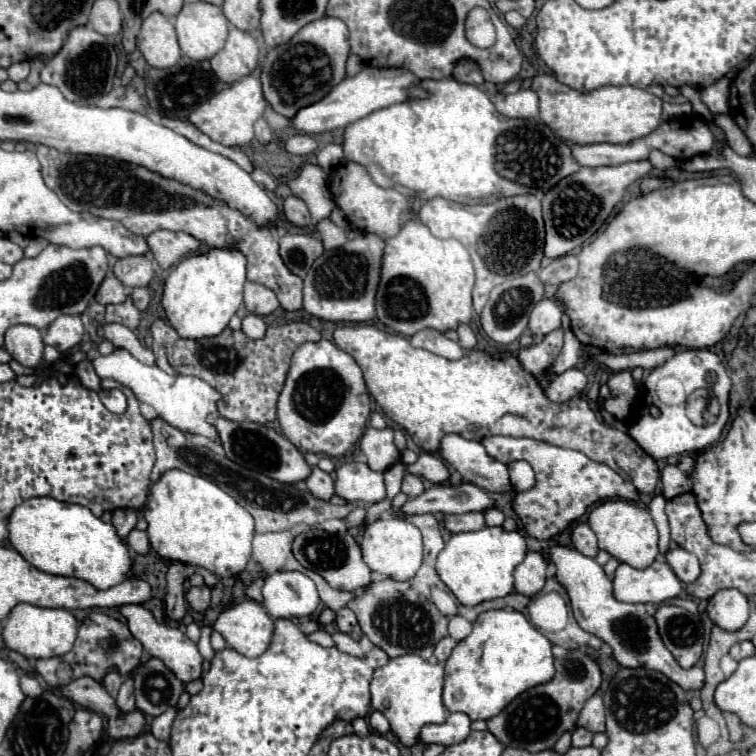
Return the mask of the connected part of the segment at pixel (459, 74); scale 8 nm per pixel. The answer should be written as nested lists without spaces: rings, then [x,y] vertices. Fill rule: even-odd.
[[[460,60],[454,70],[452,70],[452,78],[456,82],[464,82],[464,84],[474,84],[474,86],[482,86],[484,84],[484,78],[482,78],[482,72],[478,68],[478,64],[474,60]]]

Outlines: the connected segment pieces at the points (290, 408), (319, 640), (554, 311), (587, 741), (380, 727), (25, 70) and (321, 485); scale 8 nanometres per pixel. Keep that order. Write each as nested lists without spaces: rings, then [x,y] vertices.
[[[330,340],[320,342],[304,342],[298,346],[290,360],[290,372],[286,376],[284,388],[278,398],[278,422],[284,436],[302,452],[314,452],[324,456],[344,456],[360,438],[370,418],[370,398],[366,392],[366,384],[362,378],[362,370],[358,364],[342,352]]]
[[[322,628],[318,632],[314,632],[314,634],[310,634],[310,640],[316,642],[316,644],[320,644],[320,646],[324,646],[324,648],[334,648],[336,646],[336,642],[332,640],[332,636],[326,630],[322,630]]]
[[[550,298],[540,300],[540,304],[536,304],[536,308],[530,314],[530,324],[528,324],[530,332],[536,338],[540,338],[556,330],[558,326],[560,326],[560,308]]]
[[[574,728],[572,732],[572,746],[590,746],[592,744],[592,732],[586,728]]]
[[[374,710],[374,712],[368,716],[368,724],[370,724],[372,730],[376,730],[376,732],[380,732],[380,734],[388,734],[388,730],[390,730],[386,716],[384,716],[382,712],[378,712],[378,710]]]
[[[18,62],[18,64],[12,64],[12,66],[8,68],[8,76],[10,76],[10,80],[14,80],[14,82],[22,82],[28,74],[30,74],[30,64],[28,64],[28,62]]]
[[[320,468],[312,470],[312,476],[306,480],[306,484],[308,484],[308,490],[320,500],[328,502],[334,496],[334,480],[330,474],[322,472]]]

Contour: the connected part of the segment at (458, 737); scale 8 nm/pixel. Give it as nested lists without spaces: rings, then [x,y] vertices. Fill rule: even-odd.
[[[462,712],[448,714],[446,722],[442,724],[426,724],[420,730],[420,742],[422,744],[458,744],[470,734],[470,718]]]

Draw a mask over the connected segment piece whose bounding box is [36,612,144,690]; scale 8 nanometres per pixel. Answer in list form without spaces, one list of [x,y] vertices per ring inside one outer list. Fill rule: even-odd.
[[[90,612],[78,628],[78,638],[72,650],[64,656],[36,660],[36,672],[44,678],[44,682],[52,690],[60,690],[82,676],[90,676],[92,680],[102,682],[110,670],[116,670],[122,676],[128,676],[140,664],[142,654],[144,654],[144,648],[136,638],[132,638],[126,622],[116,620],[102,612]]]

